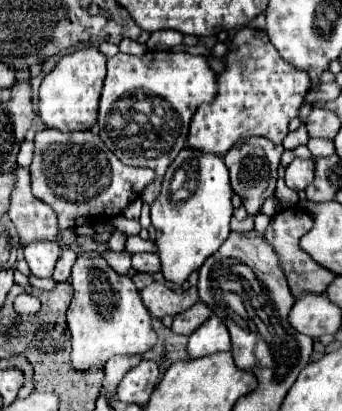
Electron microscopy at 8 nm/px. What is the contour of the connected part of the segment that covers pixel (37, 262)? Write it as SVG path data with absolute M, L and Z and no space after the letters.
M34 241L24 247L26 263L36 277L52 277L54 265L60 257L60 247L52 241Z

